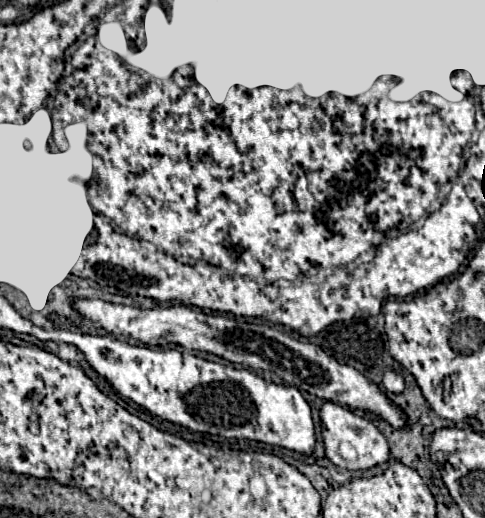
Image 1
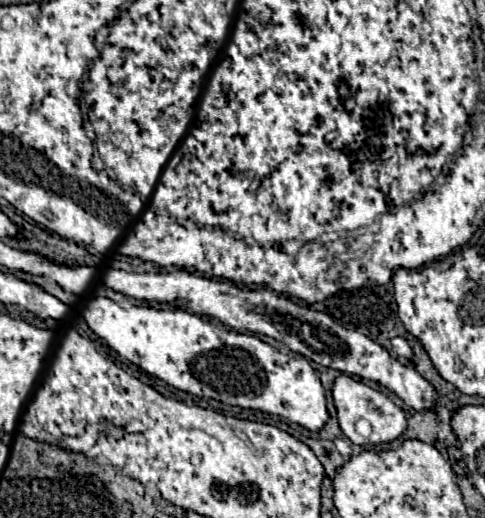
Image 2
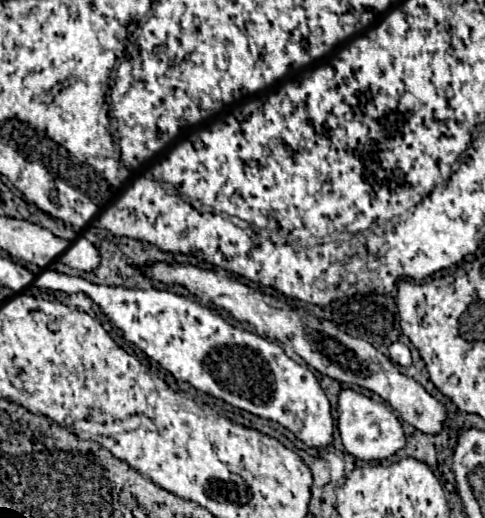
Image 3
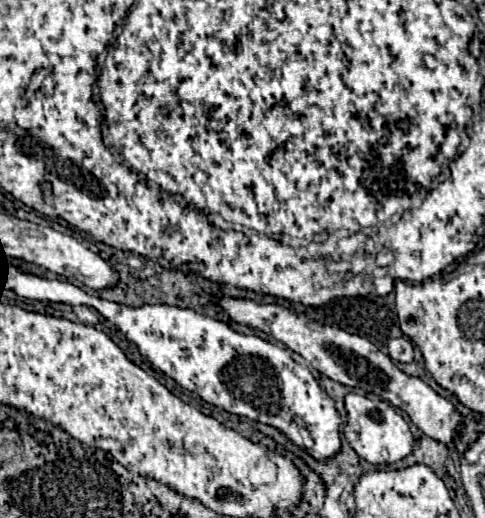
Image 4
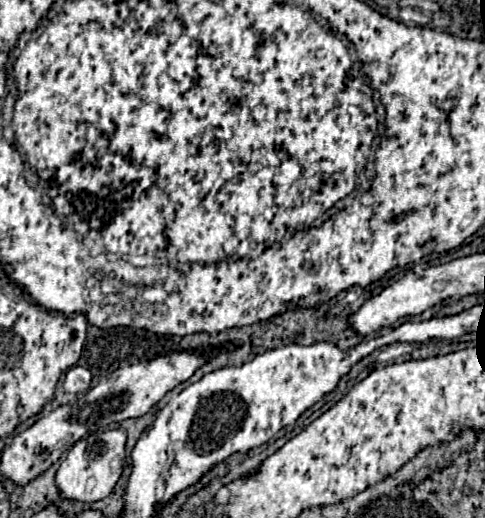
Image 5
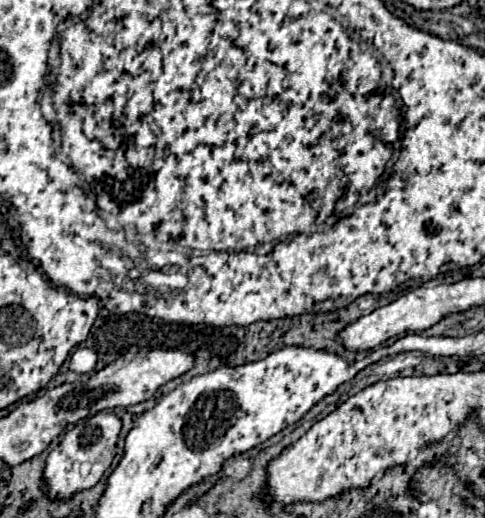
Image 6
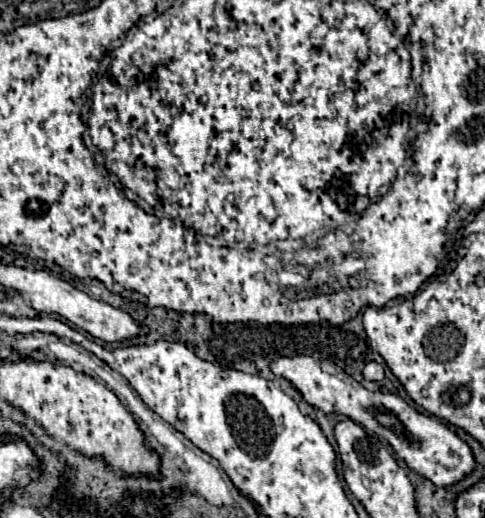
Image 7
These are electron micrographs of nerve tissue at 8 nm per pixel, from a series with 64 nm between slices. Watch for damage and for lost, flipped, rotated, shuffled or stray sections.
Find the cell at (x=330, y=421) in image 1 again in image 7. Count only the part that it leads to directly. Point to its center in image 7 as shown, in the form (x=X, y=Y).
(x=378, y=481)

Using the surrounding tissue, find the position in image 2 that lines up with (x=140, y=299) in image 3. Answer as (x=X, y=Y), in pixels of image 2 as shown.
(x=129, y=312)

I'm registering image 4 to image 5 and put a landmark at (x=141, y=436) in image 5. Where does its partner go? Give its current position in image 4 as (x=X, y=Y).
(x=335, y=404)

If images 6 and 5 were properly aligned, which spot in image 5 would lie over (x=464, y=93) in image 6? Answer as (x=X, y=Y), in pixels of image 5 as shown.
(x=432, y=76)

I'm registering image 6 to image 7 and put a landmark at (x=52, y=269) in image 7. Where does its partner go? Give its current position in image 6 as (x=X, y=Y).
(x=413, y=286)

